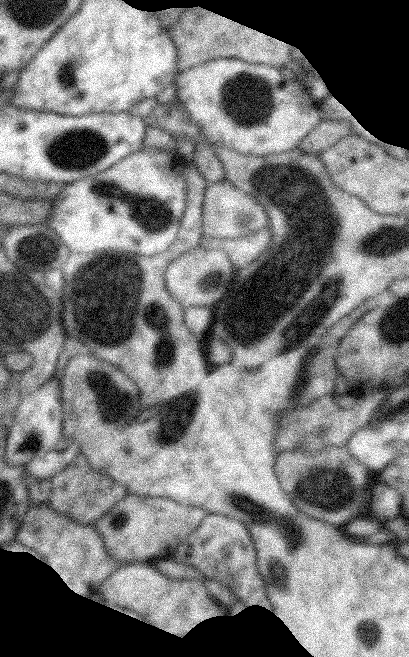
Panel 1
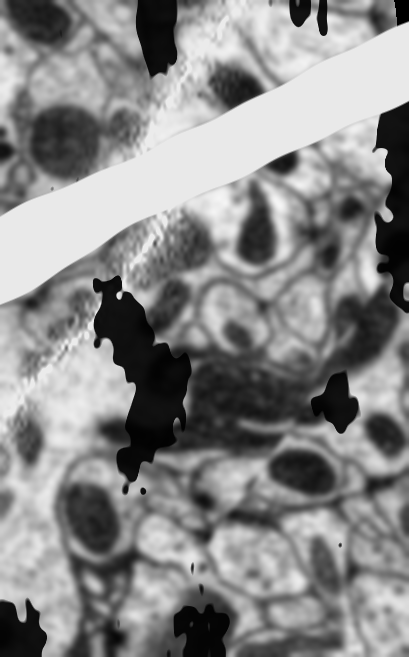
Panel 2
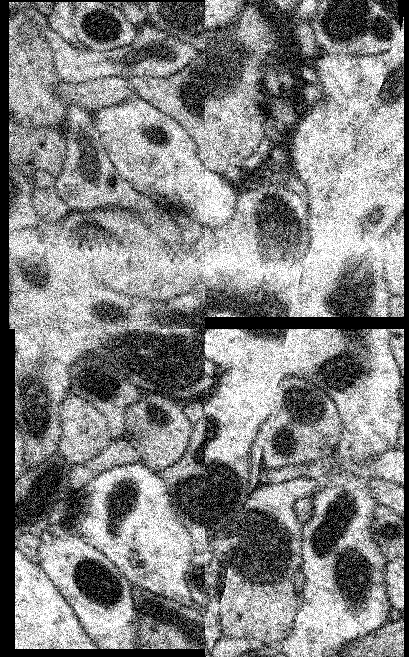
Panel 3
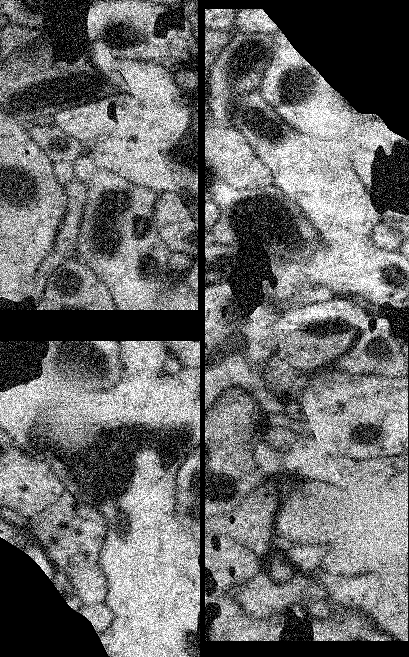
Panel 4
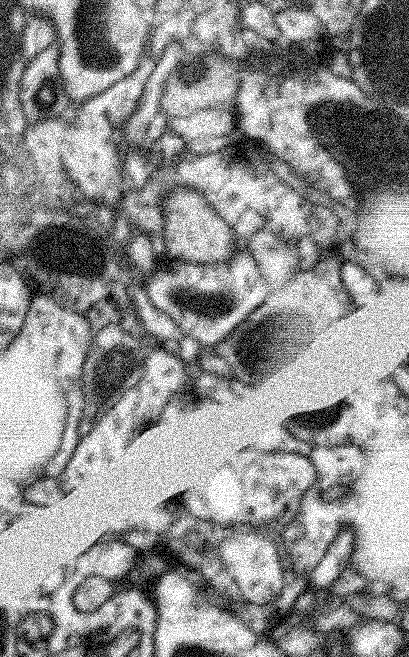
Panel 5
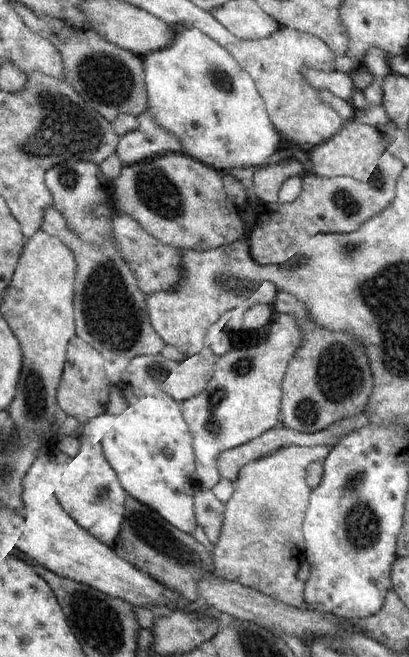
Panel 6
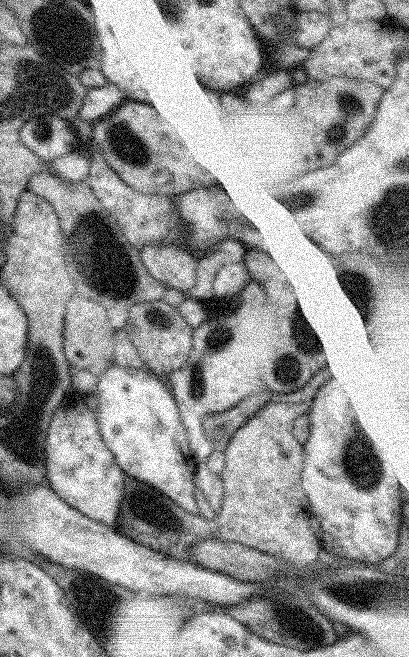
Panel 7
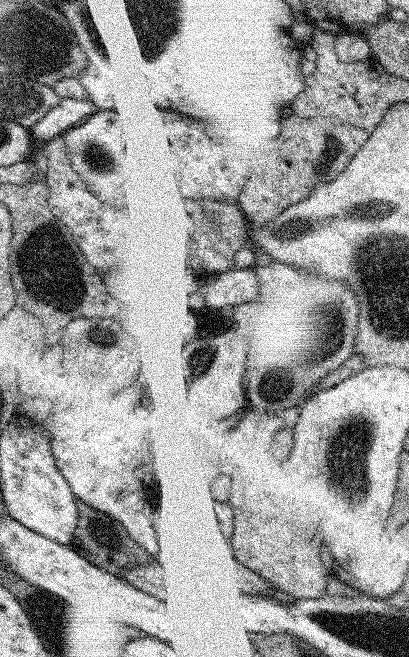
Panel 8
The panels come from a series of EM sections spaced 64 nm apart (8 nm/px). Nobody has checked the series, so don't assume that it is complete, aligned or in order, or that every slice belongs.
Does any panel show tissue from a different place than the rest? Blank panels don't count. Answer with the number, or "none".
5

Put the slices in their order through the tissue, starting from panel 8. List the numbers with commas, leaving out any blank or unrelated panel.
8, 7, 6, 4, 3, 2, 1

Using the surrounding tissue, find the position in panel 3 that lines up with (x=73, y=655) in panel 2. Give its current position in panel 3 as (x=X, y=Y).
(x=312, y=96)

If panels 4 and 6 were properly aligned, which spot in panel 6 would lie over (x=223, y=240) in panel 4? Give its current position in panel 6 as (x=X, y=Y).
(x=150, y=338)

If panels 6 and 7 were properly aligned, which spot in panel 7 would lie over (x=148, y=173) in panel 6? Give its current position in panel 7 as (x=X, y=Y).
(x=115, y=124)

